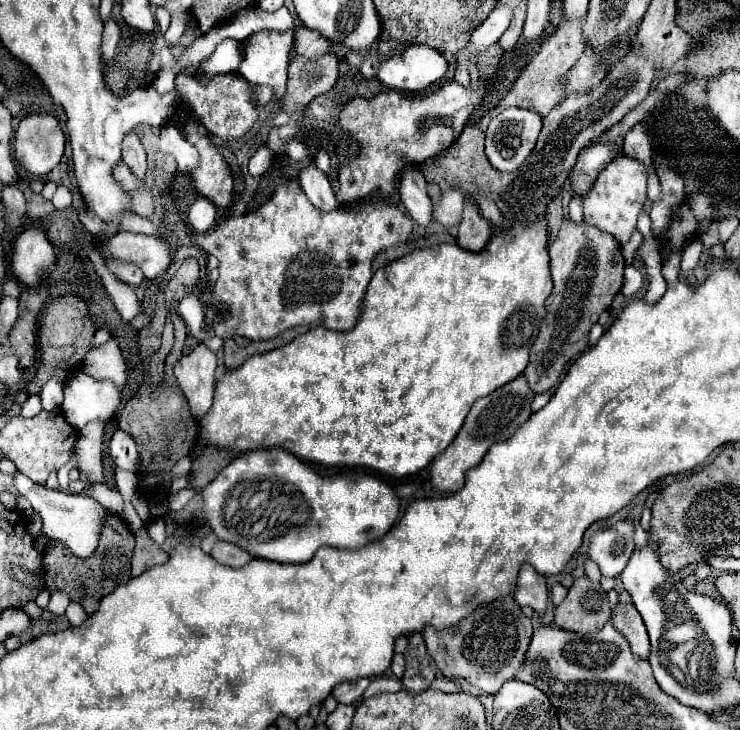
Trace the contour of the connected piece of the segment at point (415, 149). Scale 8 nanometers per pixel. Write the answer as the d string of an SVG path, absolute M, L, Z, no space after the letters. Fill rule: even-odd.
M489 78L479 80L475 90L457 82L445 82L435 94L427 98L407 98L395 90L381 92L371 100L353 98L339 116L339 128L341 132L353 134L357 138L361 144L361 154L353 162L339 166L337 200L353 202L365 196L391 196L403 162L415 166L423 164L459 138L471 112L479 106L487 82Z

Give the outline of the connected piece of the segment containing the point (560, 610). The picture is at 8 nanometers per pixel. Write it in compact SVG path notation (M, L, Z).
M583 576L573 582L567 598L555 608L555 624L571 632L597 632L611 618L607 592Z

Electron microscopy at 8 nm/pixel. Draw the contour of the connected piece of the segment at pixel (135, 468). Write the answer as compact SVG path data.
M115 430L109 440L109 454L121 470L129 470L133 474L139 472L139 454L135 448L135 440L127 432Z

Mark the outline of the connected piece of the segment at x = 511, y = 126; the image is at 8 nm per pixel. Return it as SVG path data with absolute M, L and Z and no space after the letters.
M507 108L501 114L497 114L489 122L489 128L485 130L485 154L487 154L489 162L497 170L501 170L501 172L513 172L513 170L517 170L525 162L525 158L535 148L539 132L541 132L541 118L533 110Z

